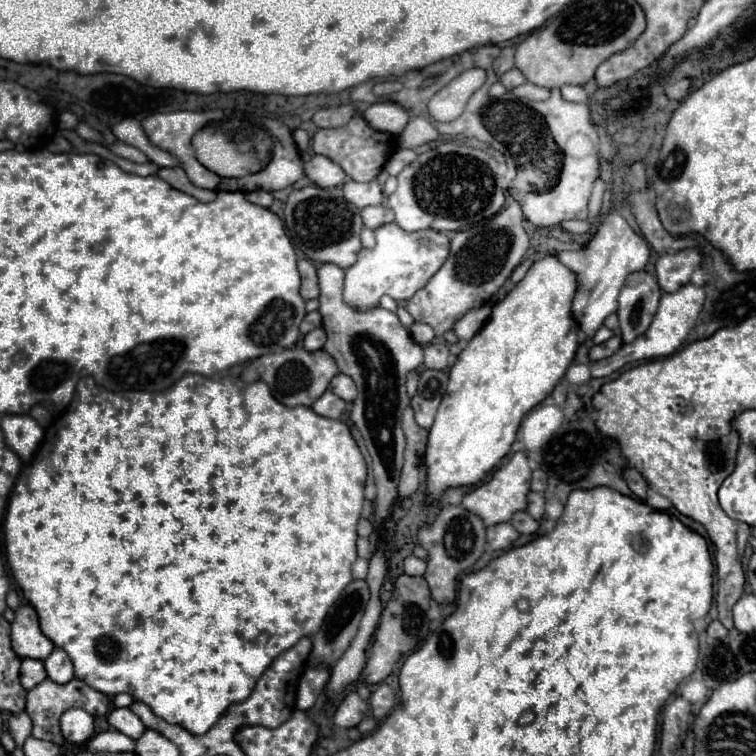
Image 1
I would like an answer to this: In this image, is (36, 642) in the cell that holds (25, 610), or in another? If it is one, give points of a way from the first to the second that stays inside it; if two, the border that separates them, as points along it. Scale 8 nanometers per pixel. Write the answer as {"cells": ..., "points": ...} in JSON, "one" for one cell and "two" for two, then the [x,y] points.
{"cells":"one","points":[[32,624]]}

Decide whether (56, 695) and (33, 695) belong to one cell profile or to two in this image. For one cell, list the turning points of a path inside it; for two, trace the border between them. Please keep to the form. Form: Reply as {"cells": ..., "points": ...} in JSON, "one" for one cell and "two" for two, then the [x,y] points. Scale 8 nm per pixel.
{"cells":"one","points":[[44,690]]}

